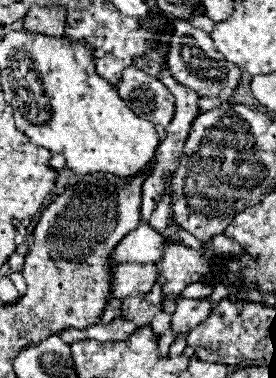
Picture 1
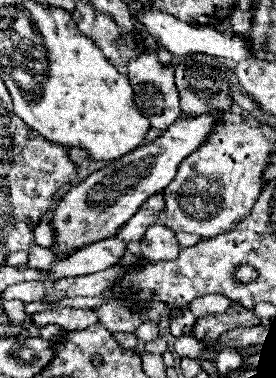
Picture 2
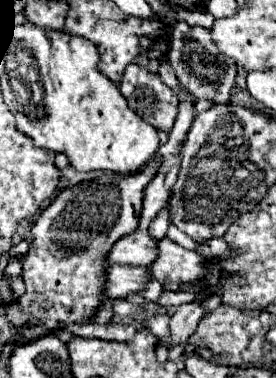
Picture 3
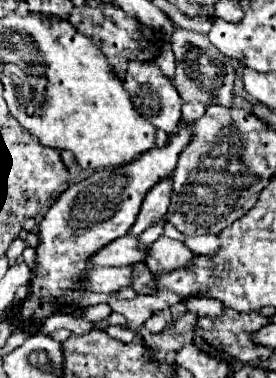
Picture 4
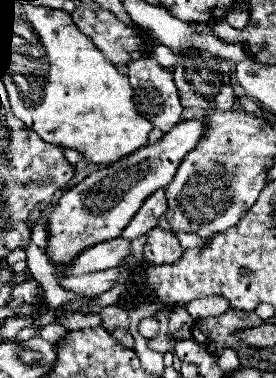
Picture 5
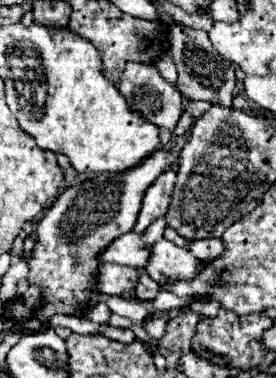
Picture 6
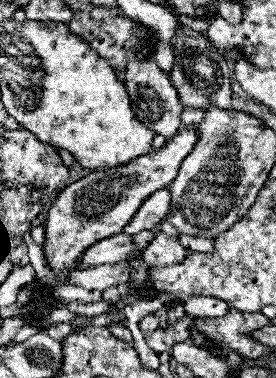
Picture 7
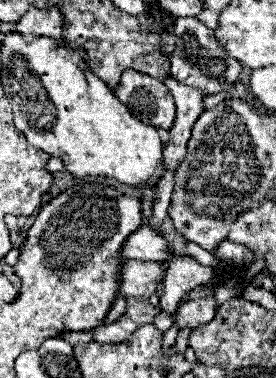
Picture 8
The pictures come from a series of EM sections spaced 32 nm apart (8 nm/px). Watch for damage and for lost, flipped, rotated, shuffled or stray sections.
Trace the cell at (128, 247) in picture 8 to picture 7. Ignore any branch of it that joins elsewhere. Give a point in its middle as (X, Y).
(116, 250)

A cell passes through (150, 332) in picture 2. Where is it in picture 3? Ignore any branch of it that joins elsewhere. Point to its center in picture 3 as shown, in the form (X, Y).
(159, 324)

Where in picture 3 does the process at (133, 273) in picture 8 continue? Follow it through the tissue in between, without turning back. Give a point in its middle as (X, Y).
(120, 281)

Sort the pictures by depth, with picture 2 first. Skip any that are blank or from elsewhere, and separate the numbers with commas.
2, 5, 7, 4, 6, 3, 1, 8

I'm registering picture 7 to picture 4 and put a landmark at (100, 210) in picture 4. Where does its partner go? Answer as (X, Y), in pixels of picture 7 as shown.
(97, 208)

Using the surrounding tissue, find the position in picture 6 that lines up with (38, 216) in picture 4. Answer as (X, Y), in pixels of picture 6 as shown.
(39, 217)

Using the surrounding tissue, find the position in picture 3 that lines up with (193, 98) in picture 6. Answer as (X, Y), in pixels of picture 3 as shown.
(191, 99)

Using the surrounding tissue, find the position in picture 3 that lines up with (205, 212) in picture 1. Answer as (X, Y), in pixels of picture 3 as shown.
(205, 217)

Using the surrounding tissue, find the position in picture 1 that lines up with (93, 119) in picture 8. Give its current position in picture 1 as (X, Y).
(93, 117)

